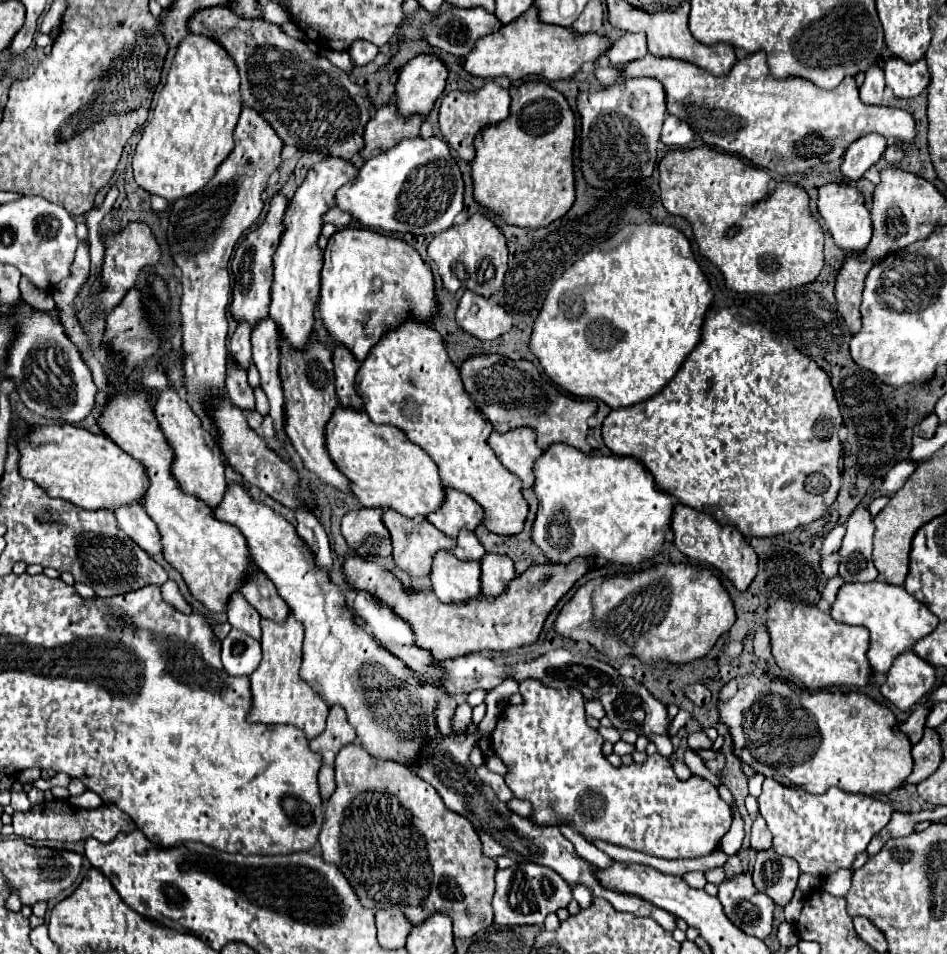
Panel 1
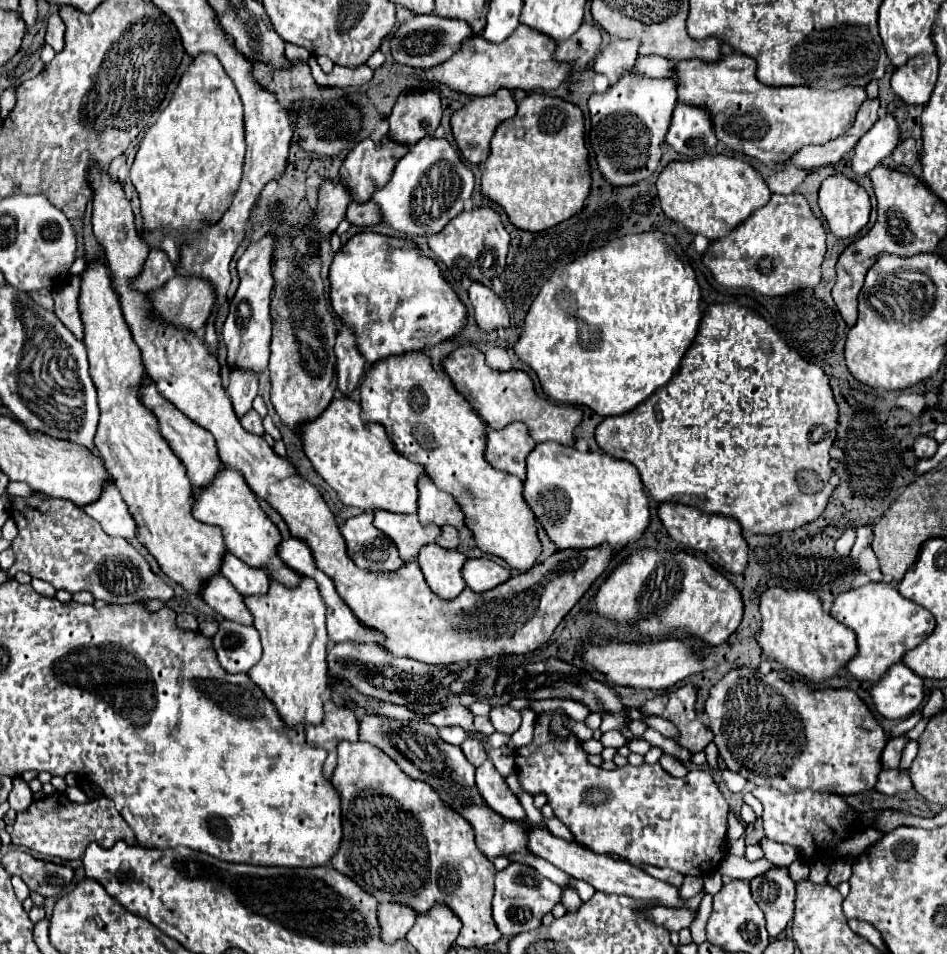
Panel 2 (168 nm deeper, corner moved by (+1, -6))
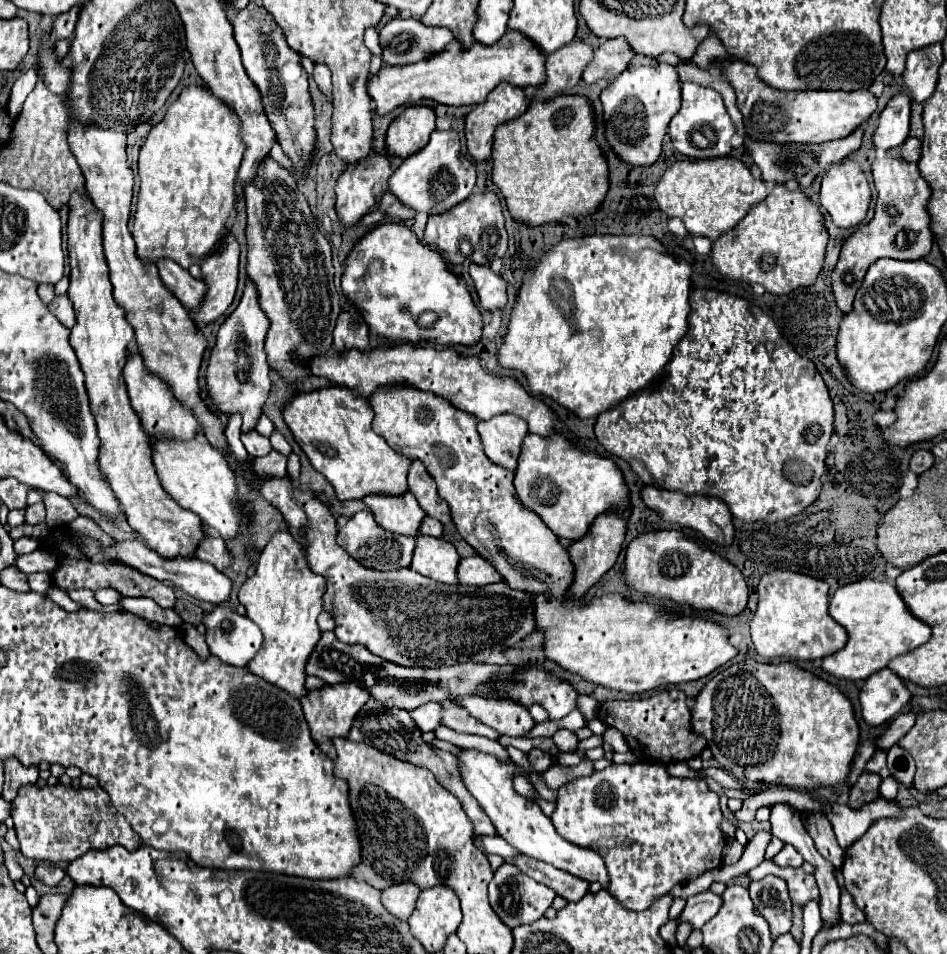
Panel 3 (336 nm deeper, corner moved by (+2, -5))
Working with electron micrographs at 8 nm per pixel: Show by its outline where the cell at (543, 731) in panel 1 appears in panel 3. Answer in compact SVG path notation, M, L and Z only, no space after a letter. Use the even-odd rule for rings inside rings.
M634 763L608 765L590 777L574 779L558 789L556 811L552 823L556 831L570 843L594 849L606 863L610 895L632 911L644 911L654 899L670 893L678 883L700 877L722 863L722 849L726 845L722 833L722 811L718 795L708 789L702 779L678 779L666 773L662 763Z

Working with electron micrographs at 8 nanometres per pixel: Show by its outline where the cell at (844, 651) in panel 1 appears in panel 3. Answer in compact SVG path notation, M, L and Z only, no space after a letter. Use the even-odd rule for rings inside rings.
M770 571L758 583L758 609L750 621L752 643L764 659L824 659L848 641L846 629L828 615L828 583L792 571Z

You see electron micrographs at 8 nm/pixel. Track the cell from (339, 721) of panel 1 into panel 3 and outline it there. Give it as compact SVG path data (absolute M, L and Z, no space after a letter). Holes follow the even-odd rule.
M356 683L324 685L320 689L310 689L304 697L300 697L300 703L302 703L302 709L304 709L304 717L306 717L308 725L310 725L312 739L318 743L318 747L322 751L326 751L328 755L334 757L334 747L328 741L332 737L346 737L348 735L356 713L364 707L368 697L370 697L370 693L364 687L358 687Z

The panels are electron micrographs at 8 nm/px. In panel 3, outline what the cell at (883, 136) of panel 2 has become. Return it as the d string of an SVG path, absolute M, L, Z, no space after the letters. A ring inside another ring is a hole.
M906 91L894 95L888 101L880 113L880 123L874 133L876 149L892 149L906 141L910 131L910 105L912 97Z

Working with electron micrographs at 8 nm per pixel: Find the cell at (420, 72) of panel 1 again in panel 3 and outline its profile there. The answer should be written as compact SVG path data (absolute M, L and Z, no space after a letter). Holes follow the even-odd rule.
M408 107L392 121L386 133L386 149L390 157L406 159L418 153L436 129L436 115L430 107Z

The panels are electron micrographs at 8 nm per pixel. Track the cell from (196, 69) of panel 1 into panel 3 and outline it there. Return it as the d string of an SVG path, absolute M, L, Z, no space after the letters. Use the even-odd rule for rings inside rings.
M196 85L186 87L180 97L170 105L166 117L152 127L140 149L140 195L132 227L138 259L146 263L172 259L184 269L194 263L202 265L202 259L216 251L216 245L220 245L222 237L230 231L228 221L236 203L234 181L242 163L242 155L244 143L240 139L240 121L234 111L226 107L220 99L216 99L210 91Z

